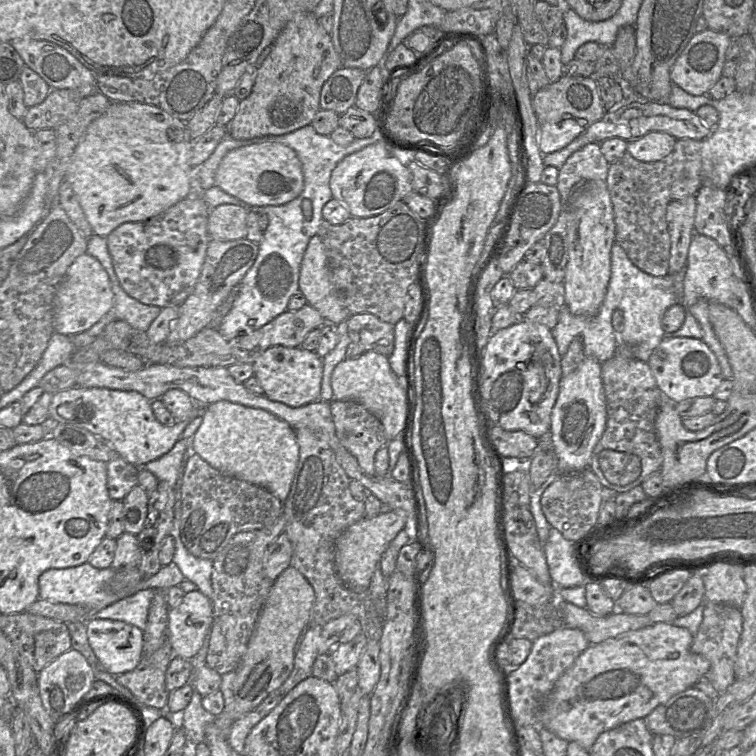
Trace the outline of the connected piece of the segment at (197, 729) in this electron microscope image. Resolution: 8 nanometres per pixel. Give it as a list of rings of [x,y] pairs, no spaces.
[[[193,689],[191,701],[182,714],[182,729],[187,740],[193,744],[205,742],[205,728],[215,719],[212,713],[204,709],[202,698],[203,696],[196,689]]]

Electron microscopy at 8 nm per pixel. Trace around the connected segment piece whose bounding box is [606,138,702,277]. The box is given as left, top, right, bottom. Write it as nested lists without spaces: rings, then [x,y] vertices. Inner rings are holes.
[[[677,139],[672,152],[655,162],[639,161],[626,152],[609,164],[606,183],[613,208],[616,243],[643,272],[666,276],[671,248],[666,209],[671,201],[696,195],[702,186],[701,140]]]

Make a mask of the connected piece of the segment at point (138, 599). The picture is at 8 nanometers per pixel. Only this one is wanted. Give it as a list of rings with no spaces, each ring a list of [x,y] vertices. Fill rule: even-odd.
[[[152,588],[139,590],[94,613],[93,617],[123,621],[144,631],[154,594],[155,590]]]

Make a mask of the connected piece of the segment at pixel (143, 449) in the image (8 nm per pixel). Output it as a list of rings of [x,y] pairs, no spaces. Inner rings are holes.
[[[72,387],[53,394],[48,423],[82,427],[108,442],[118,456],[136,467],[142,467],[147,462],[167,453],[181,437],[187,424],[202,415],[204,407],[206,406],[198,406],[191,417],[185,420],[175,421],[171,426],[164,426],[156,420],[151,409],[151,401],[136,391]]]

